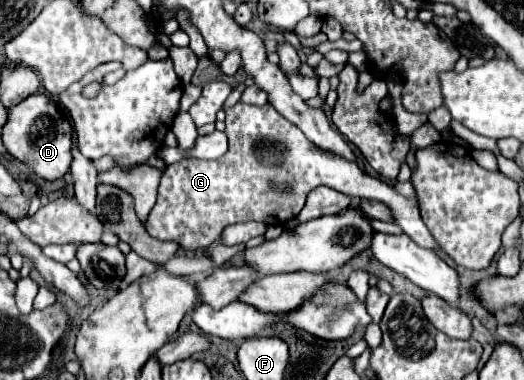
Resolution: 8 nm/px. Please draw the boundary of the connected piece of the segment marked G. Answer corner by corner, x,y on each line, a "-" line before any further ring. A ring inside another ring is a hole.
235,103
225,109
229,137
229,151
215,159
181,159
179,163
167,165
157,203
149,215
147,231
151,237
163,241
177,241
183,249
197,251
207,249
219,233
233,223
241,221
261,221
265,225
283,225
289,219
297,217
305,205
305,197
317,185
331,185
351,197
377,199
391,207
397,225
413,237
421,247
435,249
439,247
431,237
429,229
421,221
419,205
413,199
399,195
391,185
379,181
371,175
365,175
357,163
347,161
331,151
319,149
313,145
299,127
281,117
273,105
245,105
-
285,183
287,191
277,191
271,185

